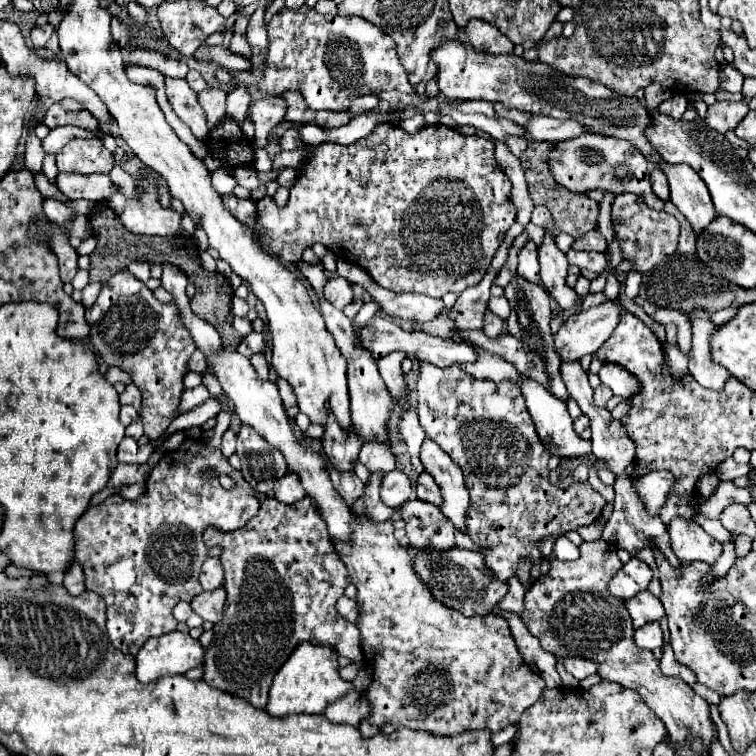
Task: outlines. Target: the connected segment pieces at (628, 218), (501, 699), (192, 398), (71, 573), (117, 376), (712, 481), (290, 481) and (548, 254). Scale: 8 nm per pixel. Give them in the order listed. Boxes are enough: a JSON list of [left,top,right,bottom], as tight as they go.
[[611,194,679,274],[331,514,545,738],[179,384,209,414],[63,560,85,596],[107,368,133,384],[697,478,719,498],[273,472,305,504],[539,232,583,310]]

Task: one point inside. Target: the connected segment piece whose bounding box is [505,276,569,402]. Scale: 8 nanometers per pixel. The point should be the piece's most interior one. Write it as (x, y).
(529, 321)

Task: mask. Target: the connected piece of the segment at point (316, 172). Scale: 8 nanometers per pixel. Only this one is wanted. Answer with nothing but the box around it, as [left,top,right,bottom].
[253,122,515,298]

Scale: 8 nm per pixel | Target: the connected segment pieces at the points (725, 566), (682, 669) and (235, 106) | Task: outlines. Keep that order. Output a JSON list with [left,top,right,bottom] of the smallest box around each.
[[711,542,735,580],[659,644,697,686],[226,84,250,127]]

